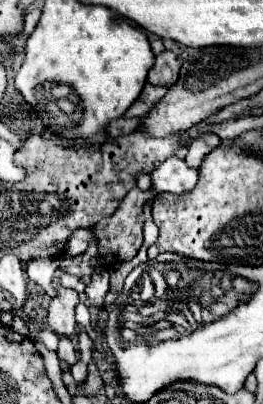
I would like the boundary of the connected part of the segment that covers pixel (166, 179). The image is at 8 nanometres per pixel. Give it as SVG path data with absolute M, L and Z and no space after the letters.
M179 157L165 159L149 175L151 175L153 191L157 195L171 191L171 183L183 183L183 193L193 189L197 183L197 169L187 167L187 163Z

